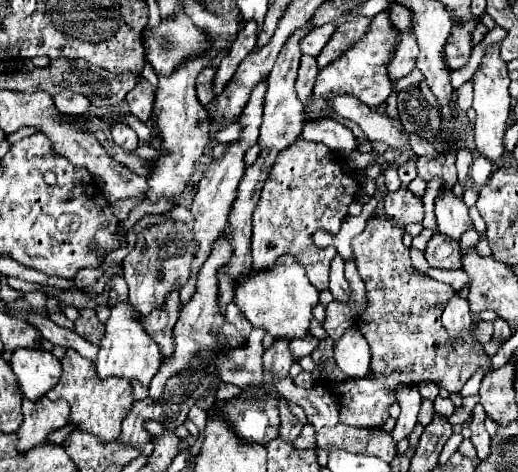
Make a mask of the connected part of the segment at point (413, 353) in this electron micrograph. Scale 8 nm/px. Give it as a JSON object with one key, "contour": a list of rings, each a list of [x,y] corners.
{"contour":[[[376,217],[376,219],[368,221],[366,229],[352,241],[352,249],[354,249],[354,257],[356,257],[354,261],[356,261],[358,273],[366,285],[366,291],[368,291],[368,307],[362,313],[362,317],[358,319],[358,329],[362,331],[362,335],[366,337],[368,345],[370,345],[374,379],[370,379],[366,383],[342,385],[342,381],[348,377],[344,373],[340,373],[338,369],[334,369],[334,373],[328,379],[328,385],[340,397],[340,423],[346,423],[352,427],[382,427],[384,421],[388,419],[388,407],[392,403],[396,403],[396,397],[386,395],[386,393],[394,391],[396,387],[418,385],[422,381],[434,381],[438,387],[444,387],[450,393],[454,393],[454,391],[462,389],[462,385],[470,379],[470,375],[476,369],[480,369],[480,367],[484,371],[492,369],[490,359],[482,351],[482,345],[472,341],[470,335],[464,339],[464,349],[462,349],[460,341],[454,343],[452,339],[448,339],[446,331],[442,331],[440,315],[446,307],[446,301],[454,295],[454,289],[448,283],[440,283],[428,275],[418,273],[410,265],[409,249],[402,241],[404,234],[405,230],[398,227],[396,223],[390,223],[390,219]]]}

